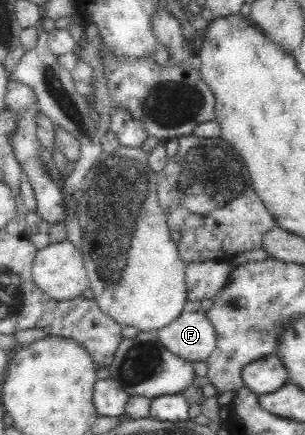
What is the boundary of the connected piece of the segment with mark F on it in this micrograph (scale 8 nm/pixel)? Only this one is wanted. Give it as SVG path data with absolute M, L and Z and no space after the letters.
M185 308L169 326L158 331L161 343L187 361L206 361L216 348L216 332L203 310Z

